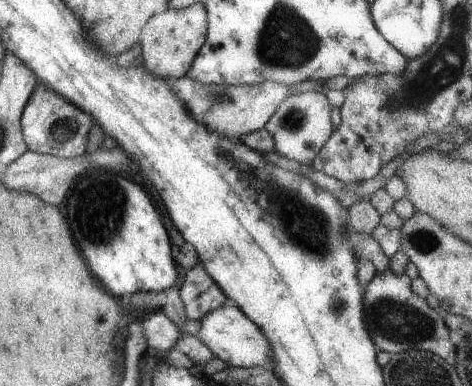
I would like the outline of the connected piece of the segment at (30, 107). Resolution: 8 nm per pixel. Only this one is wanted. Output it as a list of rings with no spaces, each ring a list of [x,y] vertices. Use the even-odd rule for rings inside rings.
[[[38,82],[21,116],[23,139],[28,150],[63,159],[77,158],[87,153],[88,135],[93,124],[94,120],[87,112],[63,100],[43,82]]]

